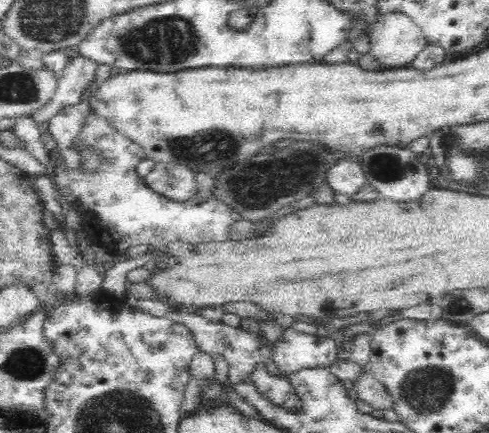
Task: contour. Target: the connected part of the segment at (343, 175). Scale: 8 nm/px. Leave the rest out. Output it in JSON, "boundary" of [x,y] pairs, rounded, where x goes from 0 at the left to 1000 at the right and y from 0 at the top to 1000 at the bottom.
{"boundary":[[[691,360],[667,390],[663,420],[689,448],[718,455],[742,434],[746,409],[738,381],[724,365]]]}

